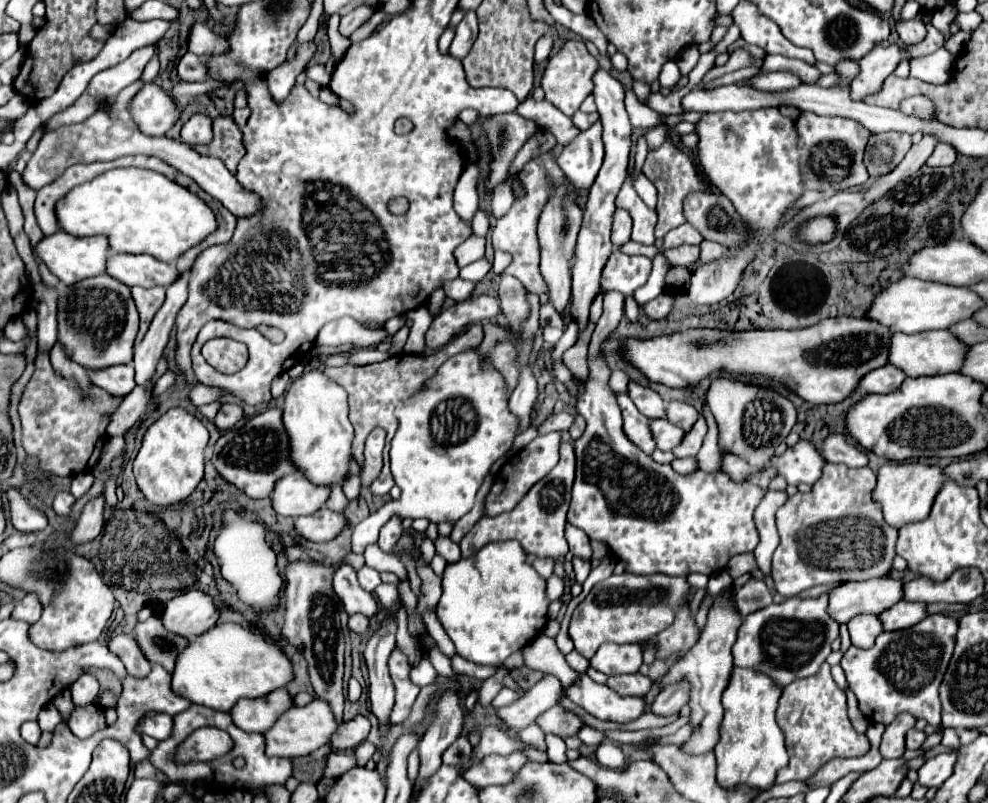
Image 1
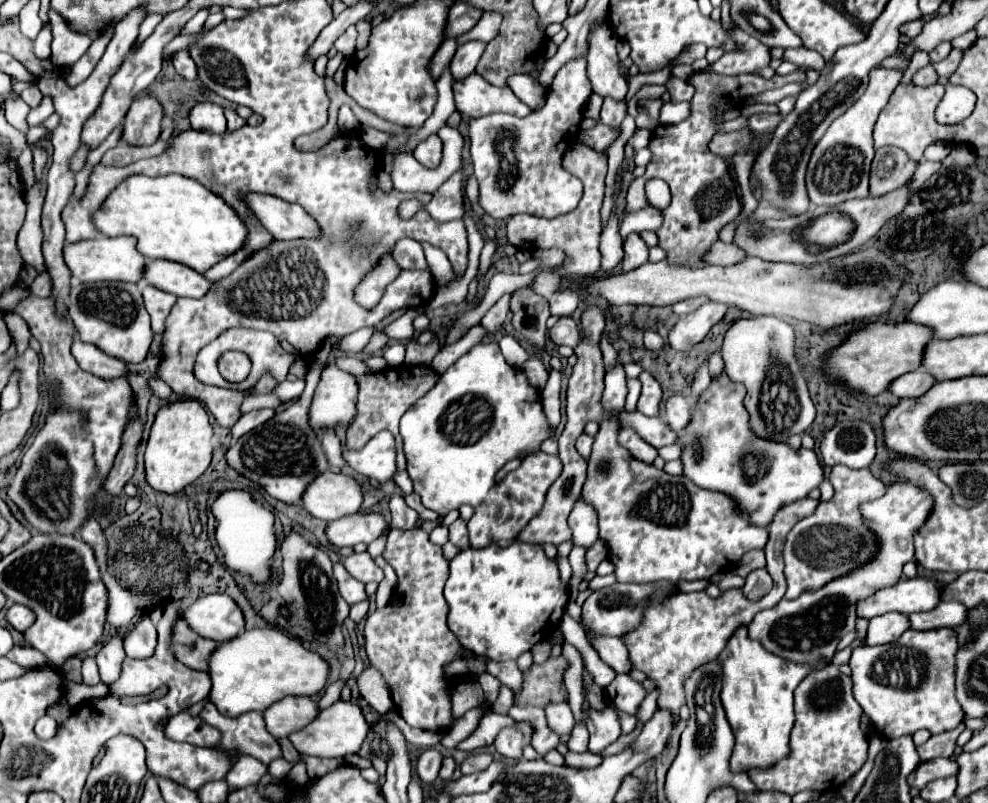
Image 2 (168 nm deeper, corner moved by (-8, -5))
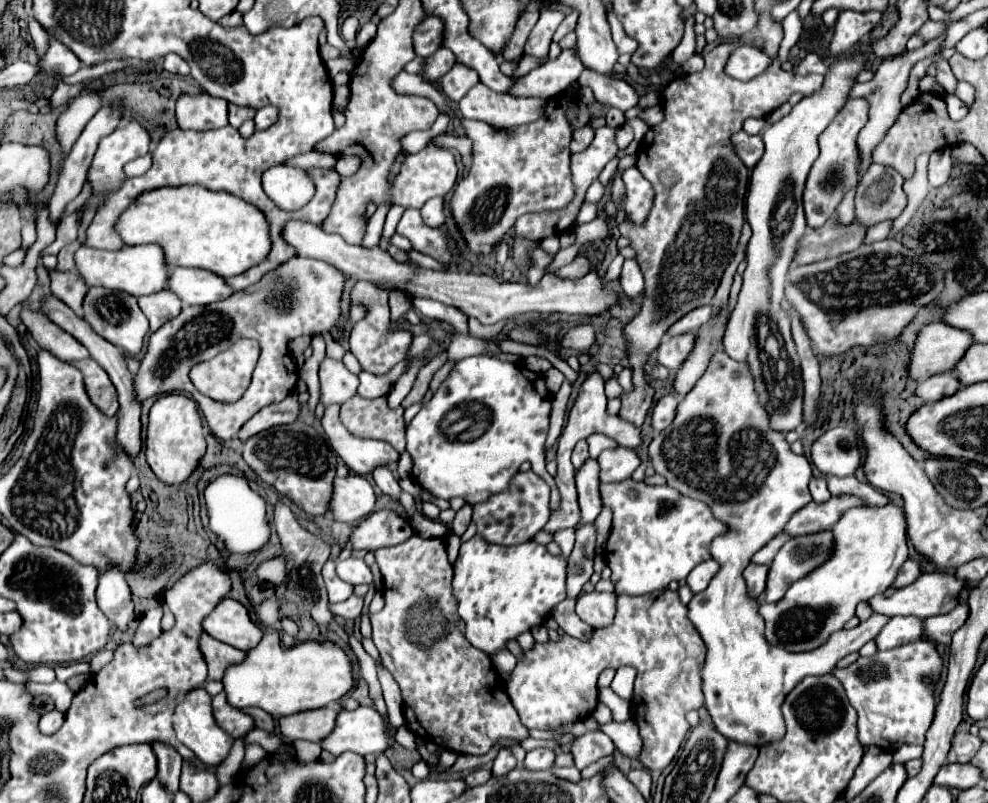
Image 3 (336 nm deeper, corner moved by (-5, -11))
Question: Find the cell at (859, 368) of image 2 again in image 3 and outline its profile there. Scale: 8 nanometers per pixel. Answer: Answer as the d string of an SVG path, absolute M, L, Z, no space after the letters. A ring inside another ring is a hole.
M931 322L923 326L915 338L907 364L909 378L921 382L935 374L949 372L971 344L971 334L955 330L943 322Z

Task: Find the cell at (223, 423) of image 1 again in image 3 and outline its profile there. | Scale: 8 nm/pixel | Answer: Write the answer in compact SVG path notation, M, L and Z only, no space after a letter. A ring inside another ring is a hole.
M289 394L283 402L279 404L271 404L263 410L259 410L249 422L243 424L243 428L239 430L239 440L245 442L247 438L251 438L253 434L259 434L271 426L279 426L279 424L289 424L297 418L299 414L299 404L297 404L297 394Z

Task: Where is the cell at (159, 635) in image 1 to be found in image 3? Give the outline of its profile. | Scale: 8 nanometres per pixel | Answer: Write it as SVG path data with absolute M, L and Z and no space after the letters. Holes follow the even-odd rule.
M201 634L199 638L199 650L203 654L203 660L207 662L209 668L209 680L221 680L223 670L235 662L243 660L243 650L235 650L207 634Z

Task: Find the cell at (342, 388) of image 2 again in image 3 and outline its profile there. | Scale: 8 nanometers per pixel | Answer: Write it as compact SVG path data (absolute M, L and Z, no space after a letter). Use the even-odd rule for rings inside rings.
M325 358L319 368L321 380L321 404L327 408L331 404L345 404L357 394L359 378L351 374L341 360Z

